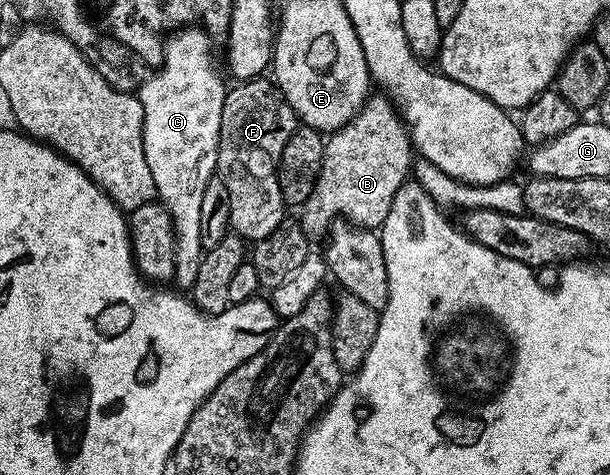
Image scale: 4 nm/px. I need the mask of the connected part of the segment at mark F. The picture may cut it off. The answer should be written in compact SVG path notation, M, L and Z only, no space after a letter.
M268 77L251 78L230 85L223 100L223 116L219 128L217 174L227 184L231 196L229 228L232 233L256 244L275 232L287 218L287 207L279 192L277 165L283 156L283 144L297 131L297 113L287 104L277 83Z

